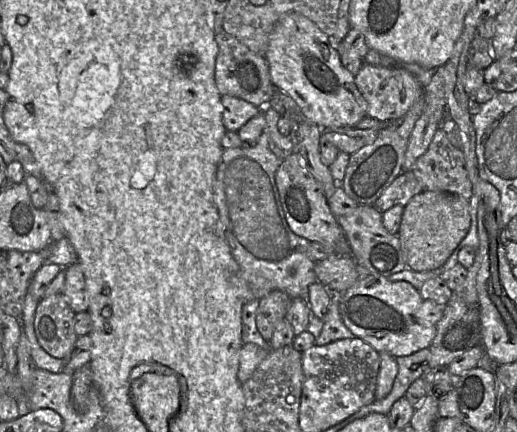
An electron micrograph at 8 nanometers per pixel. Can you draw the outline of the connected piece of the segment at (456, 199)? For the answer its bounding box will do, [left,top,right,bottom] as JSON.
[397,191,471,271]

